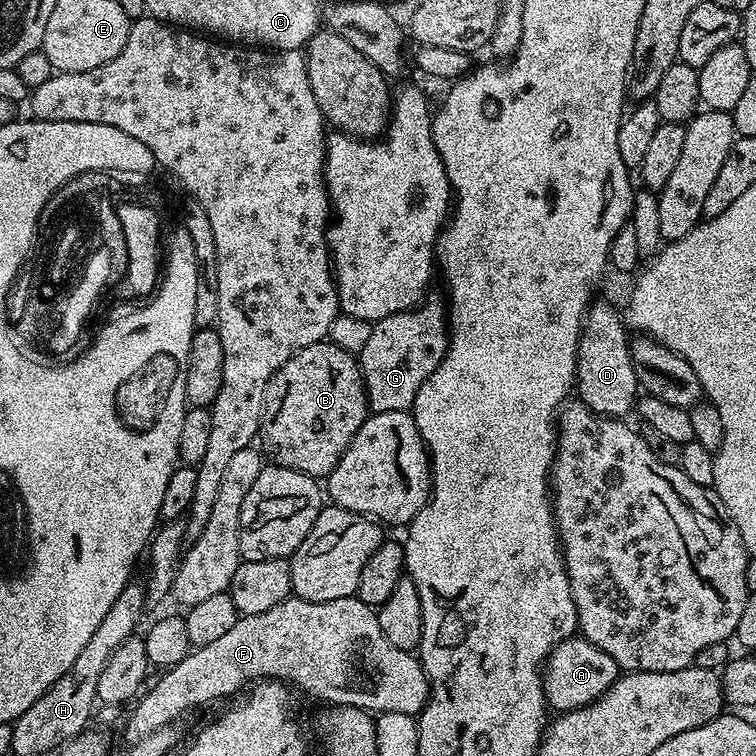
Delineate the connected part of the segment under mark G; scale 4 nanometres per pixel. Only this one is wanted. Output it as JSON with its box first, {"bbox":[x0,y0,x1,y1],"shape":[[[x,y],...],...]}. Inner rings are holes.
{"bbox":[358,298,450,412],"shape":[[[428,298],[410,312],[399,312],[375,321],[366,346],[358,353],[369,409],[372,412],[409,411],[422,382],[426,382],[442,362],[449,335],[450,316],[443,299]]]}

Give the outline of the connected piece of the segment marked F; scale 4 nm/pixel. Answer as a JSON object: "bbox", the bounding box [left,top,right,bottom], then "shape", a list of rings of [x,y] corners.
{"bbox":[125,595,432,745],"shape":[[[354,595],[334,598],[330,602],[289,598],[266,610],[266,614],[240,616],[234,626],[230,626],[229,632],[210,642],[210,646],[193,647],[188,656],[182,658],[182,662],[159,673],[160,681],[152,689],[149,687],[135,701],[136,709],[129,716],[127,713],[125,745],[138,744],[142,738],[154,734],[154,730],[175,725],[175,720],[191,708],[200,708],[211,700],[222,699],[223,696],[235,697],[241,690],[247,689],[250,682],[259,682],[265,678],[287,682],[297,689],[300,687],[302,691],[324,700],[320,702],[328,706],[349,704],[373,714],[393,712],[419,717],[420,711],[432,695],[426,670],[409,649],[399,648],[384,637],[376,613],[377,609],[373,605],[362,602],[359,596]]]}

